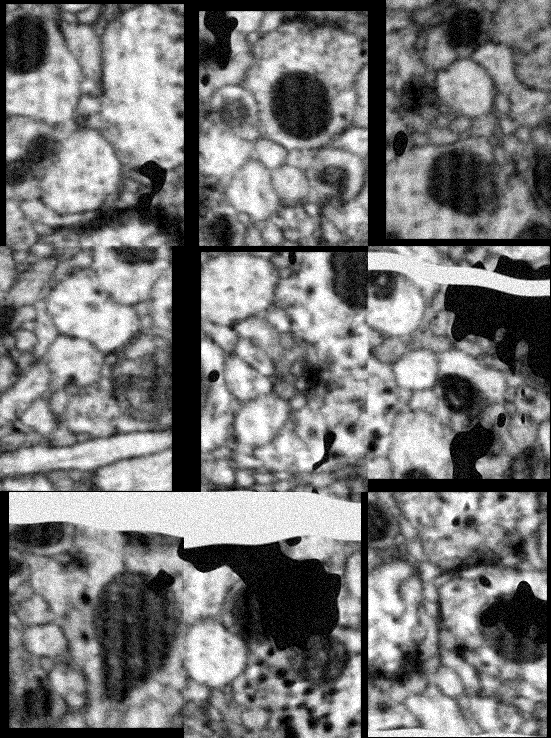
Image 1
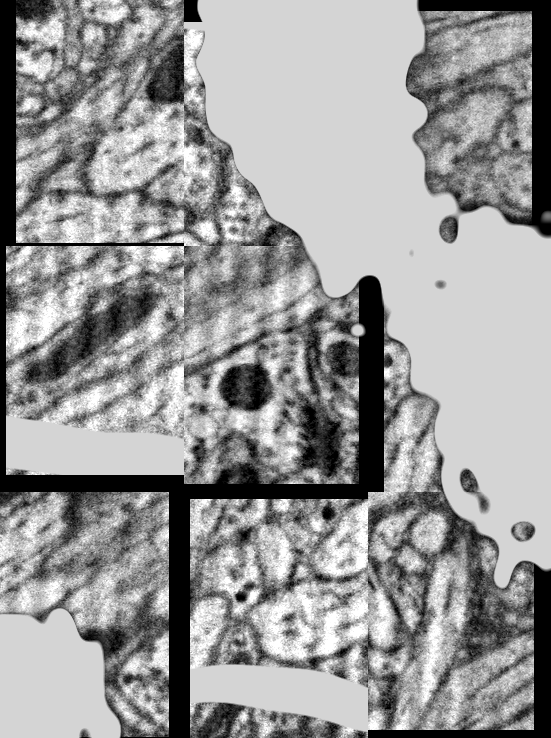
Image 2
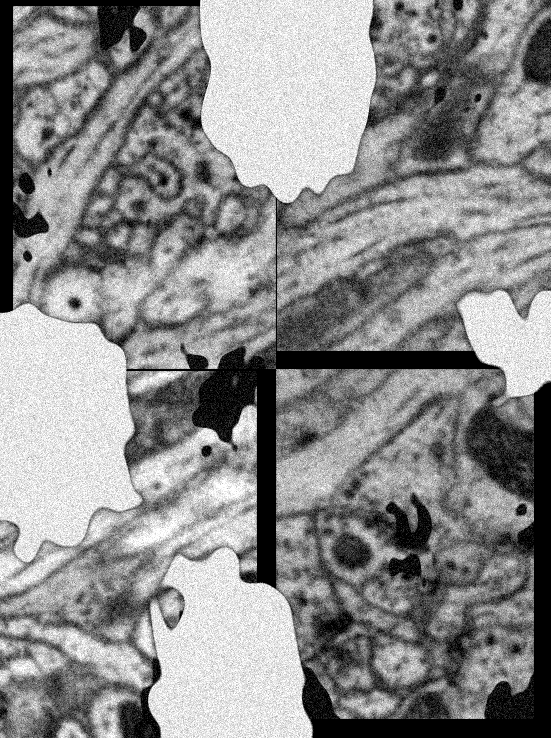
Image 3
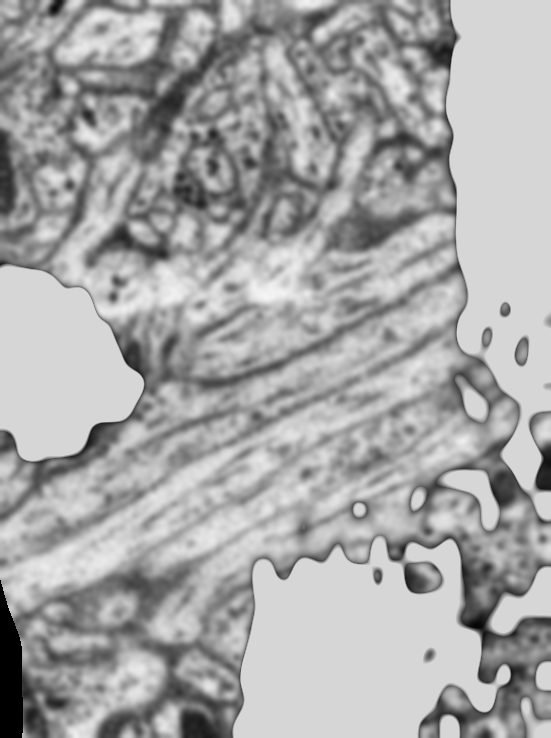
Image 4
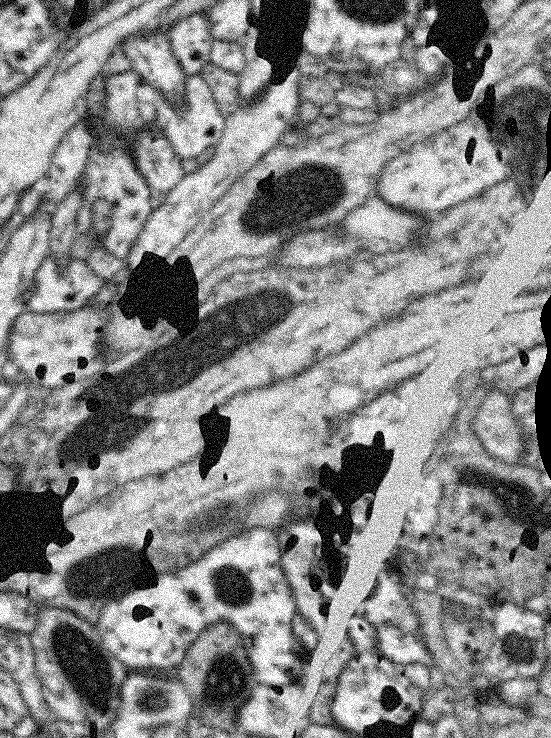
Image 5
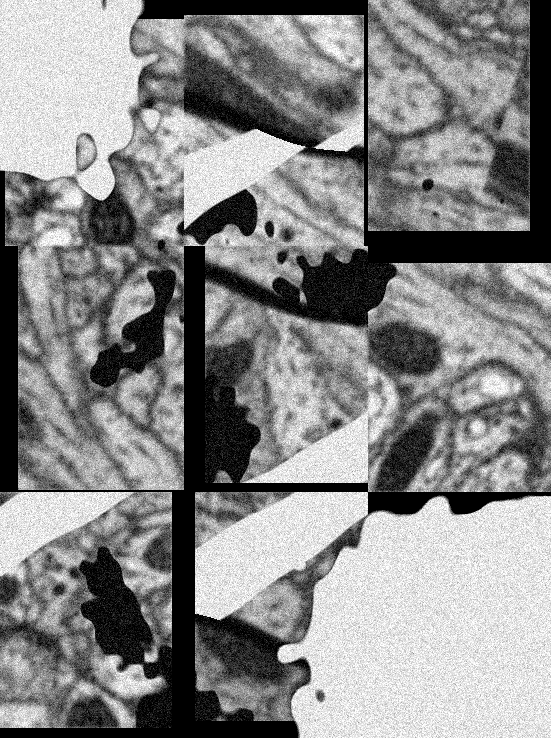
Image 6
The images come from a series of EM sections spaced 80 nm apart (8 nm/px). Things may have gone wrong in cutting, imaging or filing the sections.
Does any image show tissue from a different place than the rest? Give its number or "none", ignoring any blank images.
1

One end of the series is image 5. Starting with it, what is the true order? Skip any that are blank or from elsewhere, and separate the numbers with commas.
5, 6, 2, 3, 4

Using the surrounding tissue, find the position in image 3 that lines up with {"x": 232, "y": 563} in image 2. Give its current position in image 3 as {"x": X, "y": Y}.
{"x": 73, "y": 296}

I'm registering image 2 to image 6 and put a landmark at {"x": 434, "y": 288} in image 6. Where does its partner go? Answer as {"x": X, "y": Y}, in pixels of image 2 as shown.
{"x": 78, "y": 588}

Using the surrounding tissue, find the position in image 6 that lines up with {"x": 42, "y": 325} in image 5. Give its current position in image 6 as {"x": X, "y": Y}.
{"x": 284, "y": 591}

